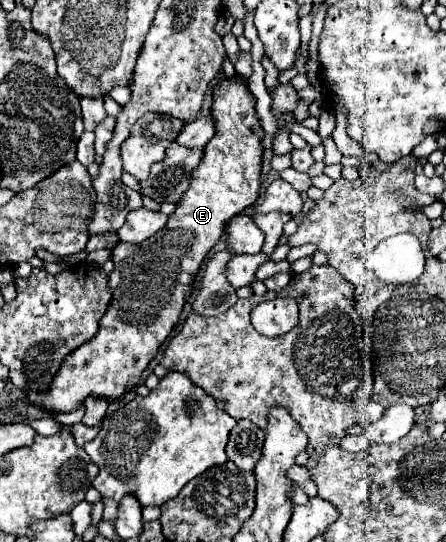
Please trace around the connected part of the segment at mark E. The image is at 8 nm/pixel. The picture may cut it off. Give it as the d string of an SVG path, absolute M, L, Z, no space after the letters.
M236 78L222 80L214 88L216 136L204 146L204 156L198 170L192 172L190 188L182 194L164 230L140 244L118 242L114 246L112 302L100 320L98 334L64 358L46 392L26 394L30 406L48 412L72 412L88 396L116 400L126 394L126 384L128 392L138 386L142 372L176 326L196 272L224 234L224 224L242 214L260 196L264 130L254 106L256 98Z

